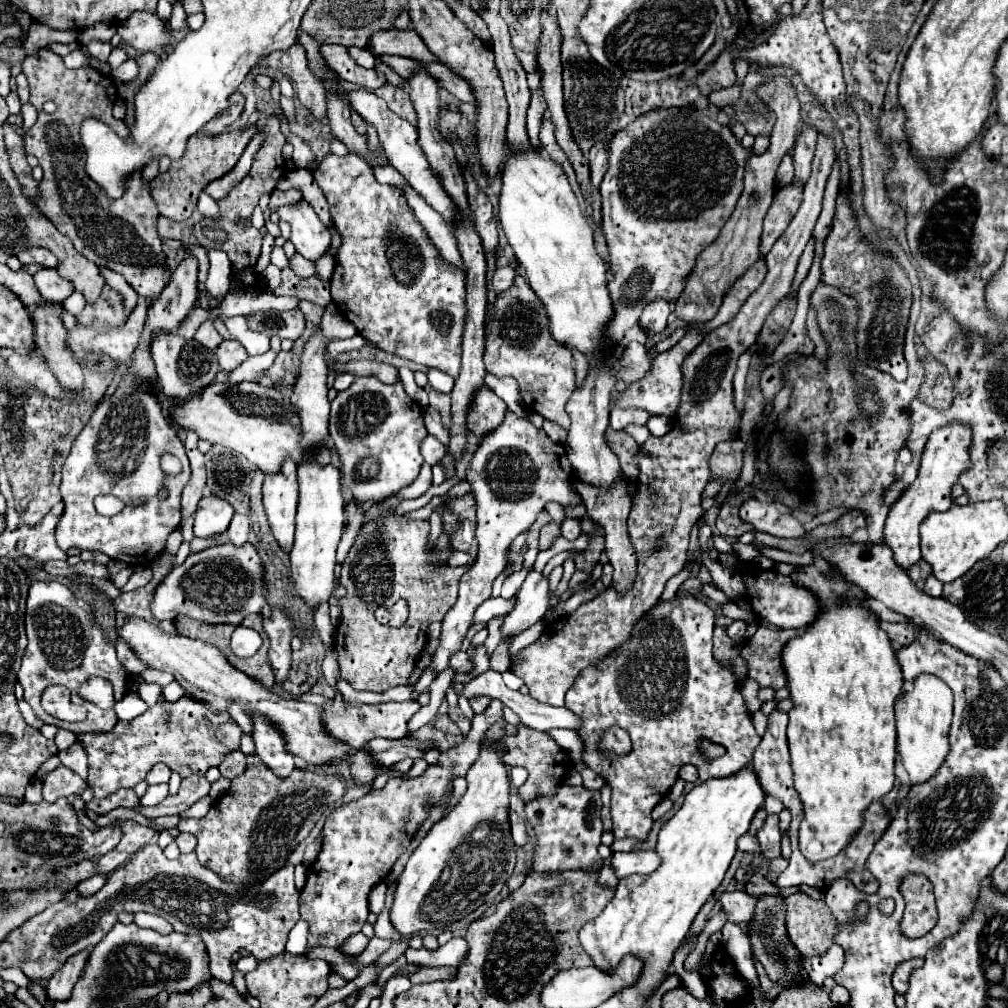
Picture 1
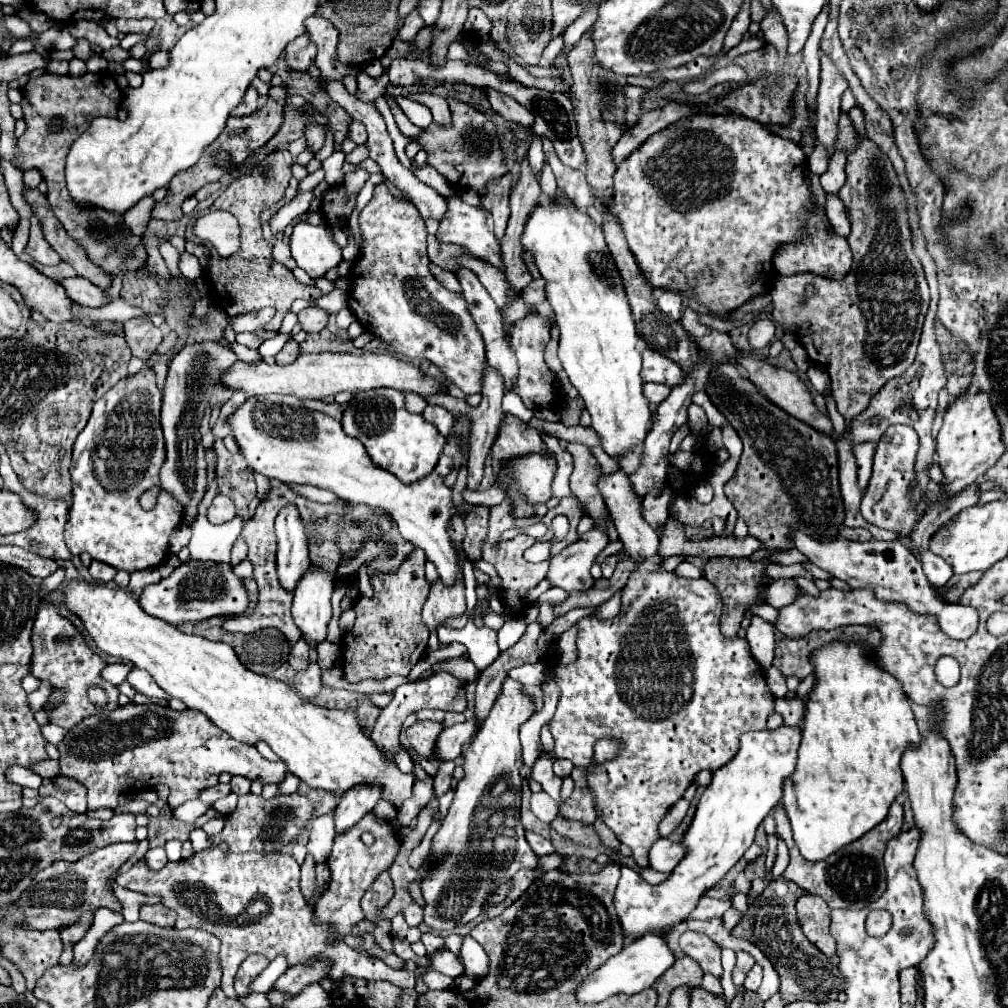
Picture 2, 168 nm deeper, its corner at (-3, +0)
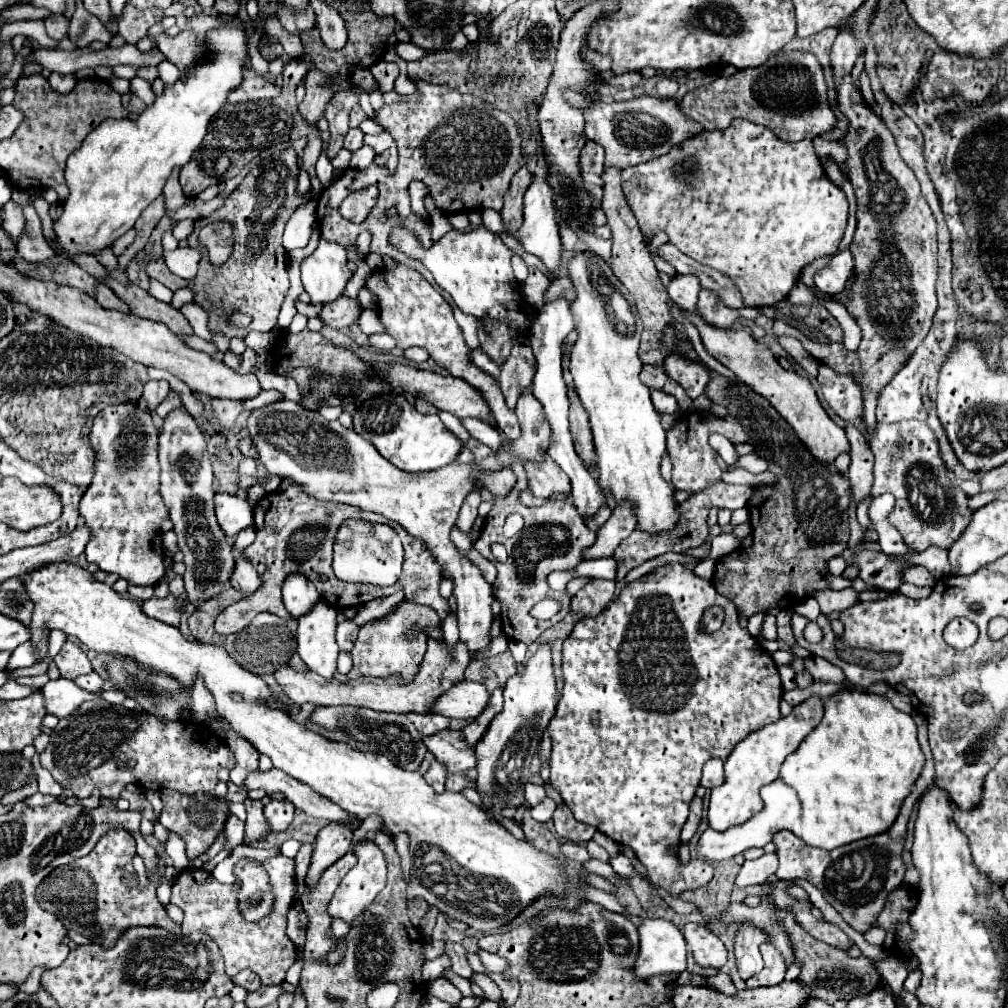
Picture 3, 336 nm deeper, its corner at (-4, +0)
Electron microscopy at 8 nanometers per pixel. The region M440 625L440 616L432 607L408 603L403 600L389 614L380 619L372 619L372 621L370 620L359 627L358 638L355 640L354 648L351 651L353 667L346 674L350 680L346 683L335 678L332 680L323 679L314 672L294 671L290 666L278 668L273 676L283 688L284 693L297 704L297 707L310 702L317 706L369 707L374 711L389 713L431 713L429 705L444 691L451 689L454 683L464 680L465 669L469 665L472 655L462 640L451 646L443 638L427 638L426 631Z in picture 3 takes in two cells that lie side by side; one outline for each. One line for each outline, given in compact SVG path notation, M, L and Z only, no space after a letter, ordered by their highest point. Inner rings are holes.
M405 600L399 602L389 614L359 627L358 638L351 651L353 667L346 677L352 680L361 676L389 677L399 674L405 680L413 679L427 648L426 631L440 625L440 616L432 607Z
M427 638L424 658L411 680L405 680L399 674L392 674L389 677L361 676L359 679L343 683L335 678L323 679L314 672L294 671L290 666L278 668L273 676L283 688L284 693L297 704L297 707L310 702L317 706L369 707L380 712L426 714L431 713L429 705L440 694L451 689L457 681L464 680L465 669L470 663L471 655L468 652L468 646L462 640L451 646L443 638Z

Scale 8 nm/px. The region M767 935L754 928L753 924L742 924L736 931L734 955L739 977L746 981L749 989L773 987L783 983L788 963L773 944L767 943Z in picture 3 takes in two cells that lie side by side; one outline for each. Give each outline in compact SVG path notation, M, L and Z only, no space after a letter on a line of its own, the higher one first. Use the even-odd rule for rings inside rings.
M742 924L736 931L734 941L734 955L739 977L743 980L763 969L763 957L760 954L760 945L767 942L767 935L754 928L753 924Z
M764 942L760 945L760 954L763 957L763 969L749 979L745 979L749 989L773 987L783 983L788 963L773 944Z

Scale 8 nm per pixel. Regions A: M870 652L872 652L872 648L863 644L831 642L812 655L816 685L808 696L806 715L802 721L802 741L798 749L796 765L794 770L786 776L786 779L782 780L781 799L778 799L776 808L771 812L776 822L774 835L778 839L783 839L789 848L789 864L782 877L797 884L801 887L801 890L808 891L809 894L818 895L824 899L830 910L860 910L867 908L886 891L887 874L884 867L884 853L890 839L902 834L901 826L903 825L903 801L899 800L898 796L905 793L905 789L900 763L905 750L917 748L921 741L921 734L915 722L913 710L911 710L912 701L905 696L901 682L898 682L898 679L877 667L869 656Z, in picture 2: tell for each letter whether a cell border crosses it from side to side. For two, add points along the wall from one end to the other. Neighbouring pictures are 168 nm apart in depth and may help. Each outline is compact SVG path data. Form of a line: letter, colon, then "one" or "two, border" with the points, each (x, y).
A: two, border (898, 799), (872, 829), (820, 860), (809, 860), (800, 854), (785, 815), (776, 807)

